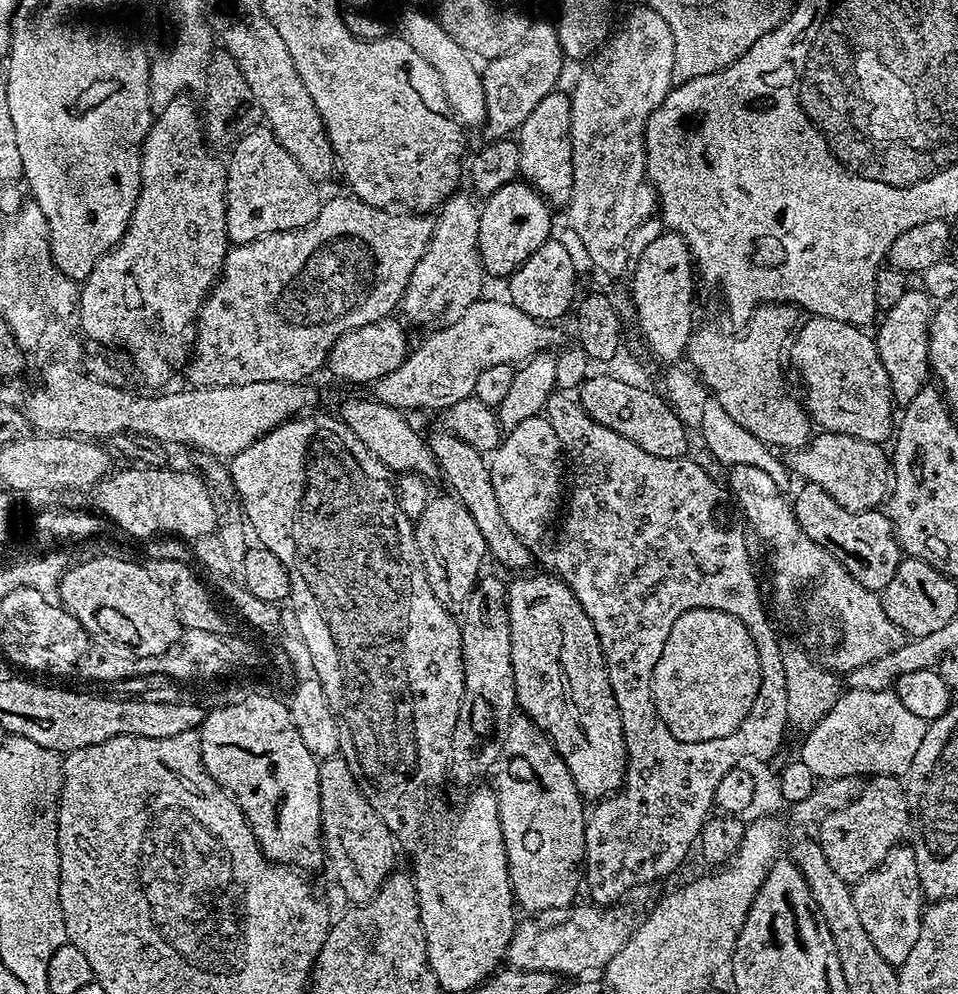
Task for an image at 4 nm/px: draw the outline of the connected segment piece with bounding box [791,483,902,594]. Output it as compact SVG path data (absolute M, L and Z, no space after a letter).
M805 483L803 487L797 490L796 500L794 496L791 501L802 534L829 552L868 594L883 593L902 559L887 515L880 510L851 512L838 506L817 484Z

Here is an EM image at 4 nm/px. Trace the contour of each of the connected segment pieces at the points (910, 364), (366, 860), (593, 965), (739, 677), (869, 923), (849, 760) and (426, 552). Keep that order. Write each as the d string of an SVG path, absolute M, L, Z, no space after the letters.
M910 290L906 294L902 294L900 301L896 305L890 306L890 310L879 317L878 325L880 324L880 329L874 332L876 349L878 350L878 358L882 362L882 370L886 370L886 378L892 391L892 399L897 405L909 404L914 398L914 394L918 394L918 390L925 387L927 380L924 379L929 379L928 322L932 317L933 311L934 304L927 292Z
M343 758L321 759L320 765L320 824L322 835L326 847L326 856L330 861L330 868L336 871L336 880L340 883L340 888L344 891L344 896L353 905L359 906L372 900L380 892L388 877L392 875L396 864L396 852L398 845L396 837L392 835L391 830L378 818L374 806L362 794L350 766Z
M587 906L588 908L573 907L561 924L548 924L539 928L536 924L517 923L512 941L508 947L507 963L522 972L555 972L557 977L572 976L568 978L584 978L587 972L599 973L608 967L608 964L620 950L622 950L628 937L634 931L634 921L628 912L623 912L620 906Z
M699 608L680 615L671 626L666 642L663 643L662 655L654 668L652 697L672 737L684 744L700 744L732 734L749 713L759 685L758 658L744 624L736 620L734 615Z
M904 846L893 848L891 854L874 871L855 881L852 898L854 910L858 912L858 922L862 922L866 934L870 934L874 950L878 950L878 954L882 954L882 958L886 958L890 965L904 964L910 950L914 950L914 942L918 942L922 919L922 893L916 878L912 851Z
M848 690L837 696L830 711L806 732L798 759L824 782L847 776L900 778L922 744L925 727L926 722L910 714L893 691Z
M451 494L433 495L428 501L426 510L414 521L416 545L420 551L420 561L434 590L434 598L442 602L447 612L460 614L464 604L473 596L474 589L481 579L480 567L488 556L488 547L478 530L478 522L466 510L466 506Z

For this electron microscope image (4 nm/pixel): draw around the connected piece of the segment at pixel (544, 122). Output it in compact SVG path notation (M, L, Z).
M560 91L546 94L546 98L526 114L526 122L522 122L518 129L519 175L523 183L535 188L556 210L567 205L572 193L572 139L568 133L572 98L567 91Z

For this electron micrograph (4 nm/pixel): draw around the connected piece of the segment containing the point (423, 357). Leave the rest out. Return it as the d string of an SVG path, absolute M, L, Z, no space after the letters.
M478 299L453 324L437 327L433 336L426 337L417 348L415 345L409 351L398 370L376 381L375 399L401 410L447 410L454 402L462 402L462 398L475 393L478 374L482 374L482 370L490 370L490 366L499 364L519 366L552 350L560 336L556 326L530 318L511 302L501 300Z

